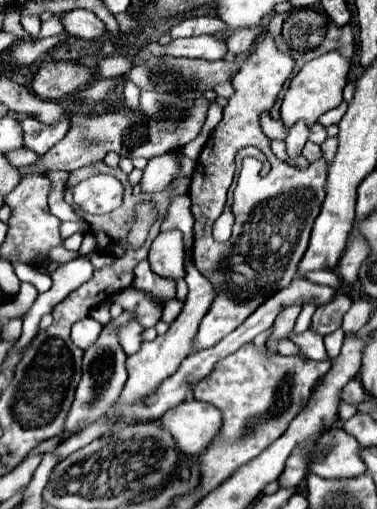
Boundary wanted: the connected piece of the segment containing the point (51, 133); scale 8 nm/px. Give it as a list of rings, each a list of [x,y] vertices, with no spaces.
[[[28,117],[22,121],[24,147],[36,151],[38,155],[44,155],[66,135],[68,127],[70,123],[66,119],[60,119],[56,125],[44,125],[36,117]]]

